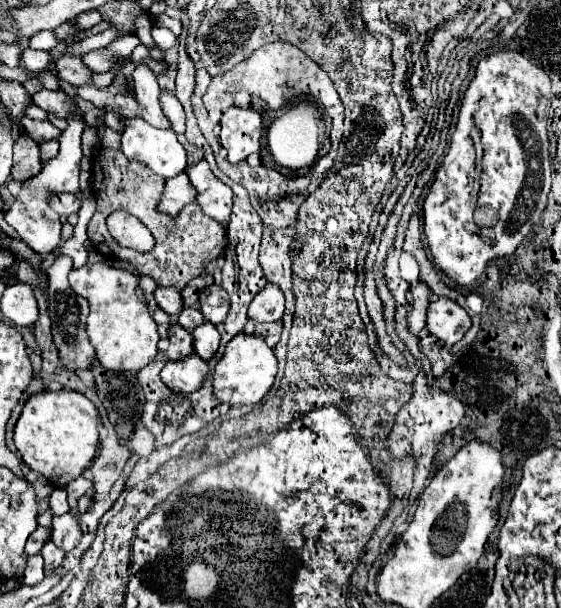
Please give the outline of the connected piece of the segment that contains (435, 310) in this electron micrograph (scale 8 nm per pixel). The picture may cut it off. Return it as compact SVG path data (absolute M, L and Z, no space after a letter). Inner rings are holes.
M433 296L427 314L427 328L439 338L439 342L443 342L443 346L451 348L471 328L471 316L455 300Z

